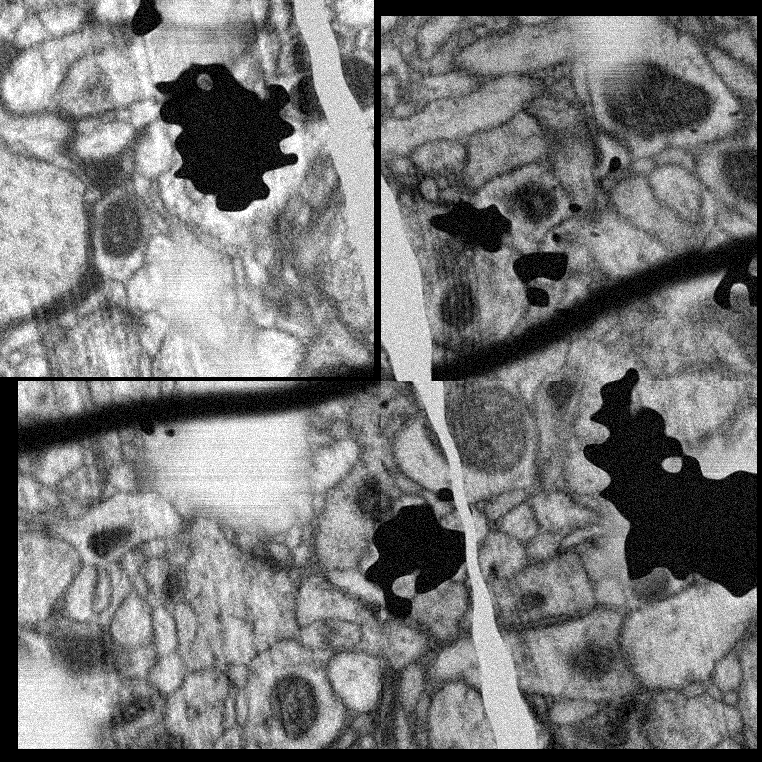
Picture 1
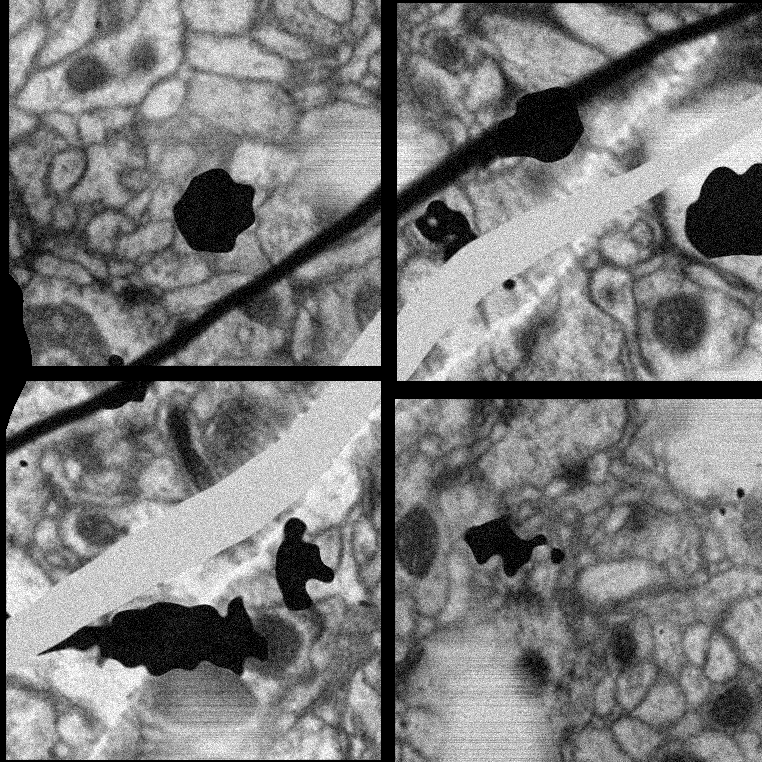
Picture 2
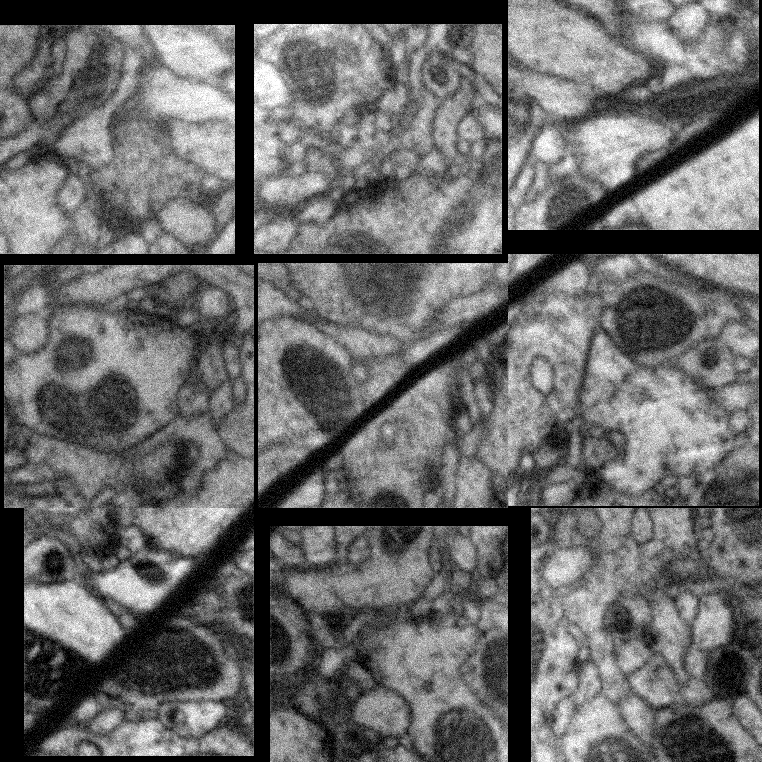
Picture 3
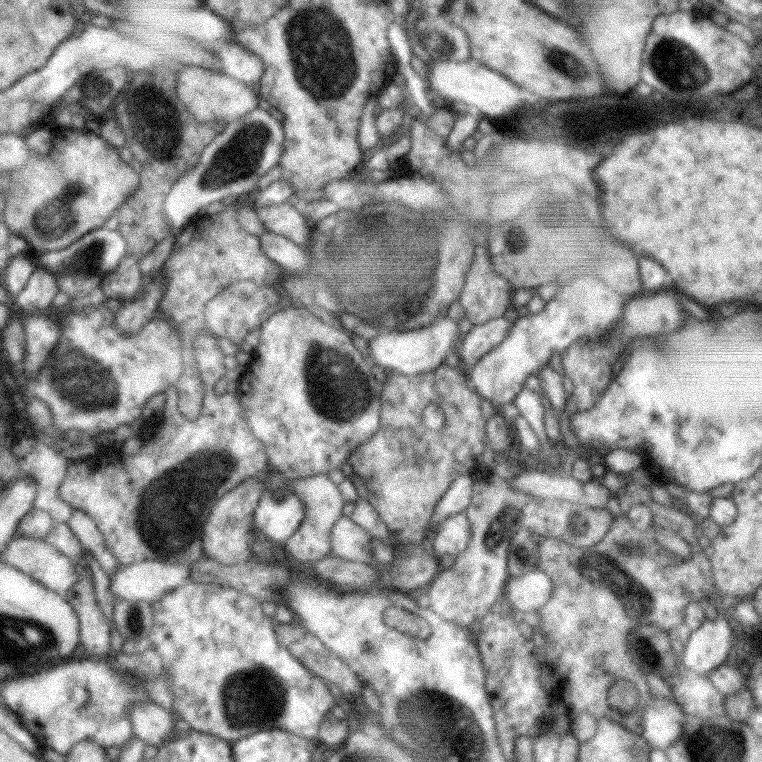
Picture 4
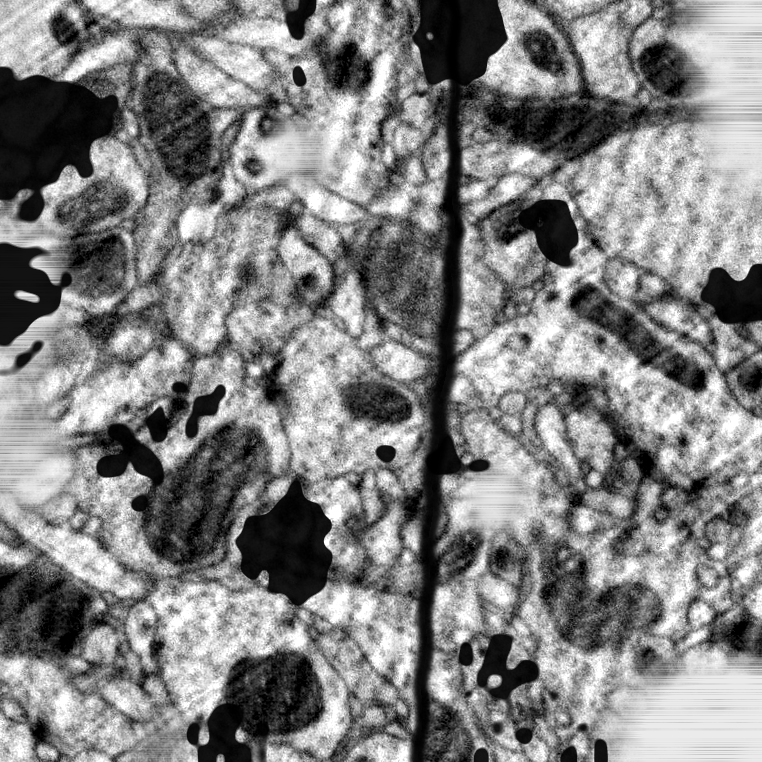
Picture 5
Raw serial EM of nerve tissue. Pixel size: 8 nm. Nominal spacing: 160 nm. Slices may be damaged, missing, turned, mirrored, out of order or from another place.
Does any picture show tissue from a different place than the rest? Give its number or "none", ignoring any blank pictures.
none

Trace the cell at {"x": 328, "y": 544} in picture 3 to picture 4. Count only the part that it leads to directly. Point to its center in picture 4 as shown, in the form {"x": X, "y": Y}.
{"x": 350, "y": 542}

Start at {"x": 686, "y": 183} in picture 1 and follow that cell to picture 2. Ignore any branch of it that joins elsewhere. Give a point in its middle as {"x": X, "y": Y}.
{"x": 104, "y": 163}

